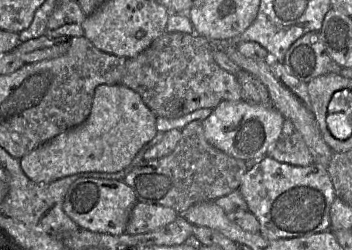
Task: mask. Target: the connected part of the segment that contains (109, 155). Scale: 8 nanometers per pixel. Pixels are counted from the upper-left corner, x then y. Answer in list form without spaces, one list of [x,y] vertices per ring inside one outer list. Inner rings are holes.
[[[123,84],[100,85],[95,89],[88,118],[23,156],[21,168],[31,181],[42,184],[80,172],[119,172],[155,137],[158,132],[156,119],[134,90]]]

